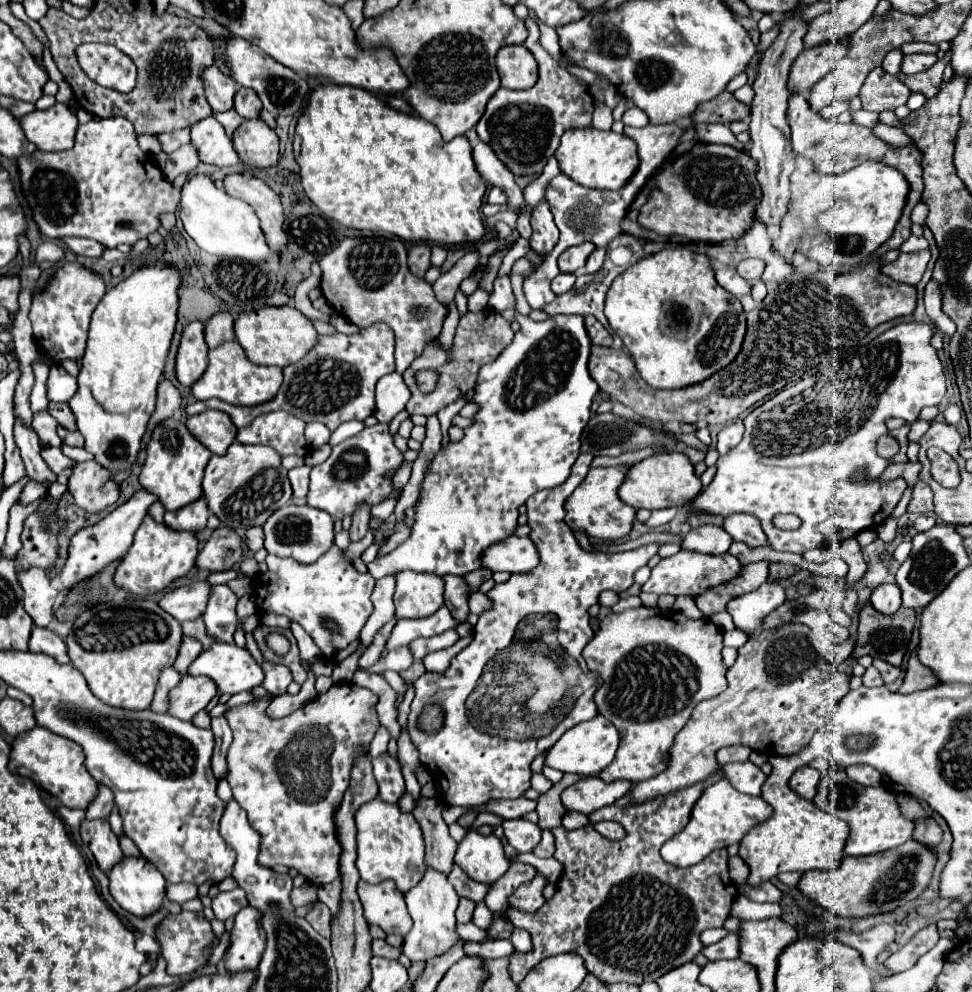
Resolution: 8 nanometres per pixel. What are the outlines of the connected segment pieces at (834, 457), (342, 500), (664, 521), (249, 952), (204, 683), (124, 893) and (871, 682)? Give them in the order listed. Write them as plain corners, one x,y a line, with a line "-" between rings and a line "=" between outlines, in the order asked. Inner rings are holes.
900,323
870,341
866,347
862,347
860,353
854,355
848,363
844,363
838,371
830,375
806,375
800,383
764,401
742,421
746,427
742,443
718,459
716,477
694,499
690,511
720,517
728,517
732,513
754,515
760,521
762,531
766,533
772,549
800,555
808,549
828,547
830,543
854,537
862,529
882,525
900,501
906,489
906,481
900,477
882,483
880,475
890,463
908,461
906,435
910,431
910,423
918,419
922,407
938,405
946,393
944,369
936,349
930,345
932,335
934,327
930,323
-
888,417
900,417
906,421
906,425
890,431
886,427
-
882,435
892,435
900,445
900,451
892,459
878,457
876,443
-
858,469
866,471
864,481
854,479
854,473
-
778,513
794,513
800,517
802,525
794,531
776,529
772,525
772,517
=
378,423
374,427
364,427
362,433
332,447
332,455
324,463
312,467
310,491
306,497
308,505
324,509
342,521
344,517
352,517
362,503
374,507
390,497
400,497
402,489
394,489
388,471
397,469
403,461
402,453
392,443
388,425
=
676,507
654,510
647,521
647,527
658,531
658,528
668,526
668,523
675,518
677,512
678,508
=
246,905
234,917
232,945
224,955
224,967
228,971
256,969
266,947
264,929
260,929
260,911
=
186,675
170,691
170,709
168,709
168,713
178,717
178,719
192,721
192,717
198,711
206,709
206,705
214,699
216,693
218,693
216,683
210,677
=
126,857
112,869
108,879
110,893
124,911
136,917
148,917
162,907
166,881
146,859
=
868,667
866,673
862,675
862,679
864,679
866,687
880,687
880,685
884,685
884,681
882,681
882,677
880,677
876,667

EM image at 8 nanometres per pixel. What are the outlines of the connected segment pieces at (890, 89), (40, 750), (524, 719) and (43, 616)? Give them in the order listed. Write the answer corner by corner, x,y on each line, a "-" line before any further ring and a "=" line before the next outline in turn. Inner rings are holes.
876,67
870,71
866,77
862,89
860,89
860,99
862,99
862,109
866,111
894,111
896,107
904,105
910,97
908,87
892,77
890,73
884,73
882,67
=
34,727
30,733
22,733
12,741
8,769
16,775
32,779
38,787
46,789
64,807
70,807
70,809
86,809
98,793
98,783
84,767
84,753
80,745
44,727
=
582,453
576,459
576,465
572,465
572,473
564,485
556,489
542,489
540,493
528,497
528,525
532,529
528,537
534,541
540,553
540,563
536,569
512,573
508,581
496,585
488,593
488,597
494,601
494,607
480,615
470,645
452,659
446,673
424,673
414,681
416,697
408,717
408,731
412,743
420,751
422,765
428,767
428,771
434,775
434,781
438,781
442,789
440,797
446,805
484,805
486,799
522,797
522,793
530,789
530,763
534,757
546,753
574,725
598,715
594,693
598,689
596,685
600,677
588,671
580,655
586,643
594,637
594,631
588,623
588,607
598,603
598,595
604,589
612,589
616,593
626,591
634,583
632,577
636,569
644,567
650,557
658,553
660,545
648,543
638,549
620,553
588,553
578,545
574,533
562,521
566,513
564,501
584,481
590,469
590,461
592,455
-
552,613
558,617
558,631
556,617
552,617
-
522,619
540,619
540,629
544,619
548,631
534,633
532,627
524,629
518,625
-
550,635
556,635
556,643
560,637
558,647
564,645
564,649
568,649
568,655
578,661
582,667
580,675
586,679
584,683
576,681
572,709
564,713
564,721
560,721
560,725
552,721
552,709
540,709
544,701
536,701
536,685
546,683
514,679
514,665
504,663
504,653
516,653
516,657
548,657
550,661
-
500,649
504,651
500,653
-
492,653
500,653
500,657
496,657
496,661
488,661
488,665
484,665
484,673
480,673
480,661
484,661
484,657
492,657
-
476,677
480,677
480,681
476,681
-
424,705
440,705
446,713
442,727
434,733
416,729
416,713
=
28,569
18,573
24,589
24,609
38,627
50,627
54,621
54,603
58,589
42,569

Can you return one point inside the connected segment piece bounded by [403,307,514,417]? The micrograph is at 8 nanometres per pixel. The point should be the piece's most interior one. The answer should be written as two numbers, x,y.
481,337

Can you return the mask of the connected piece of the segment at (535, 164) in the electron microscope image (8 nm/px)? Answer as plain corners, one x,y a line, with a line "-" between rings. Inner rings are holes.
528,17
524,19
524,23
528,29
528,39
524,41
524,45
538,61
540,79
528,91
512,91
500,87
490,99
482,119
478,121
476,133
486,145
492,147
496,157
500,157
500,161
504,161
504,165
516,177
534,177
542,173
546,161
554,155
554,149
560,145
560,137
564,131
590,127
594,97
590,95
584,81
574,77
540,45
540,29
536,19

